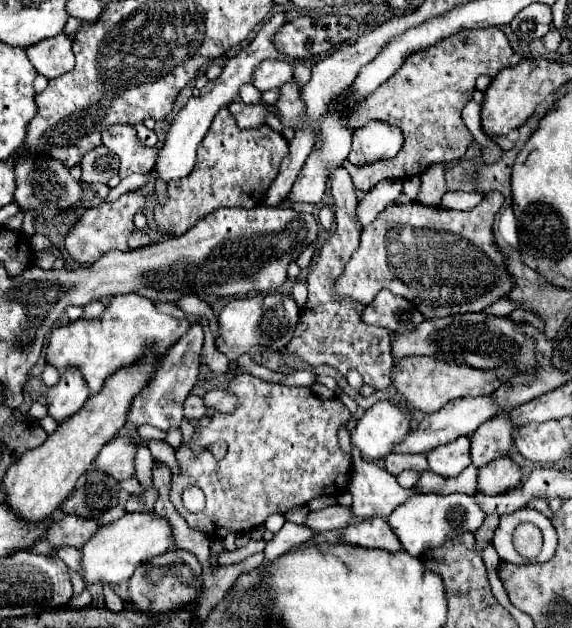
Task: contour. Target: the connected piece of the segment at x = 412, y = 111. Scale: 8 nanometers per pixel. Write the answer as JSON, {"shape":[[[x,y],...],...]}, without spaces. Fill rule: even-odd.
{"shape":[[[499,27],[471,29],[467,35],[467,45],[463,39],[465,33],[449,35],[431,47],[411,53],[397,73],[389,77],[387,83],[379,85],[371,97],[349,101],[349,89],[345,89],[329,103],[329,111],[345,111],[347,105],[347,127],[351,131],[361,129],[369,121],[385,121],[397,125],[405,135],[405,143],[393,159],[383,159],[361,167],[349,163],[347,159],[343,161],[355,189],[367,193],[383,179],[409,179],[413,175],[421,175],[435,163],[451,163],[465,155],[473,135],[465,127],[461,111],[473,97],[475,79],[483,73],[493,79],[501,69],[509,67],[513,49]]]}

